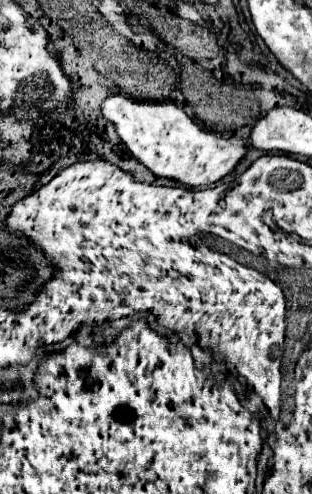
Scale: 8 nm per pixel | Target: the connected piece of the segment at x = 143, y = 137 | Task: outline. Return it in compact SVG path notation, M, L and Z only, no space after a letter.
M113 94L103 100L101 114L115 126L129 152L153 174L175 178L181 184L193 188L207 186L225 178L247 152L245 142L237 140L235 135L225 138L200 128L179 106L171 102L143 104L121 94Z

